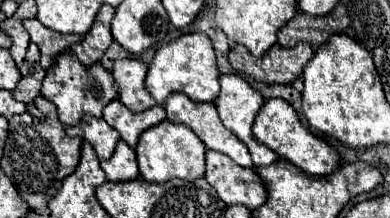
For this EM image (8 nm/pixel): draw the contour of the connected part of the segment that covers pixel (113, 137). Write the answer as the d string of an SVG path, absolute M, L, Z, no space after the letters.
M86 115L80 125L66 127L66 133L70 137L80 137L80 139L92 143L100 161L108 159L120 141L120 135L104 119L96 119L90 115Z

